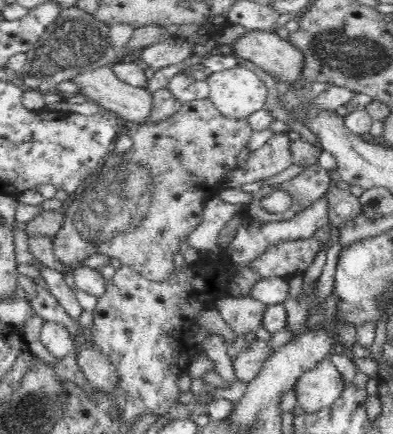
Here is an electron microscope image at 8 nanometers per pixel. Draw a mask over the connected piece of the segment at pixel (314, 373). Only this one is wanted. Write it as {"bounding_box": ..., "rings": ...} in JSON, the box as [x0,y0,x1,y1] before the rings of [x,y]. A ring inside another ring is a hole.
{"bounding_box":[292,358,344,414],"rings":[[[326,358],[306,371],[292,390],[297,400],[296,405],[298,404],[304,413],[313,414],[332,407],[344,388],[341,373],[330,359]]]}

